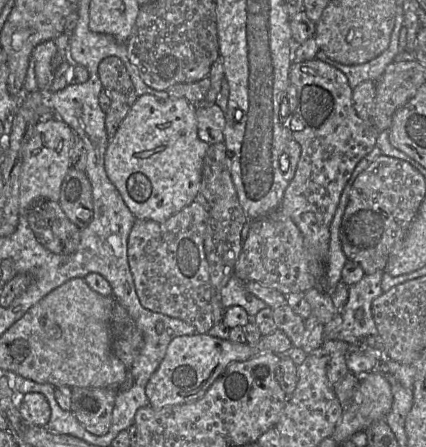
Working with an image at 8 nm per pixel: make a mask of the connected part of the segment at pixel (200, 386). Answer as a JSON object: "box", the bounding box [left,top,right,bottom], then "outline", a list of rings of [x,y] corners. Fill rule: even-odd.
{"box":[145,329,292,409],"outline":[[[278,329],[262,336],[256,345],[233,343],[200,333],[178,336],[170,342],[163,360],[146,384],[145,393],[149,406],[161,409],[196,401],[231,363],[246,361],[263,353],[284,355],[292,347],[290,339]]]}

